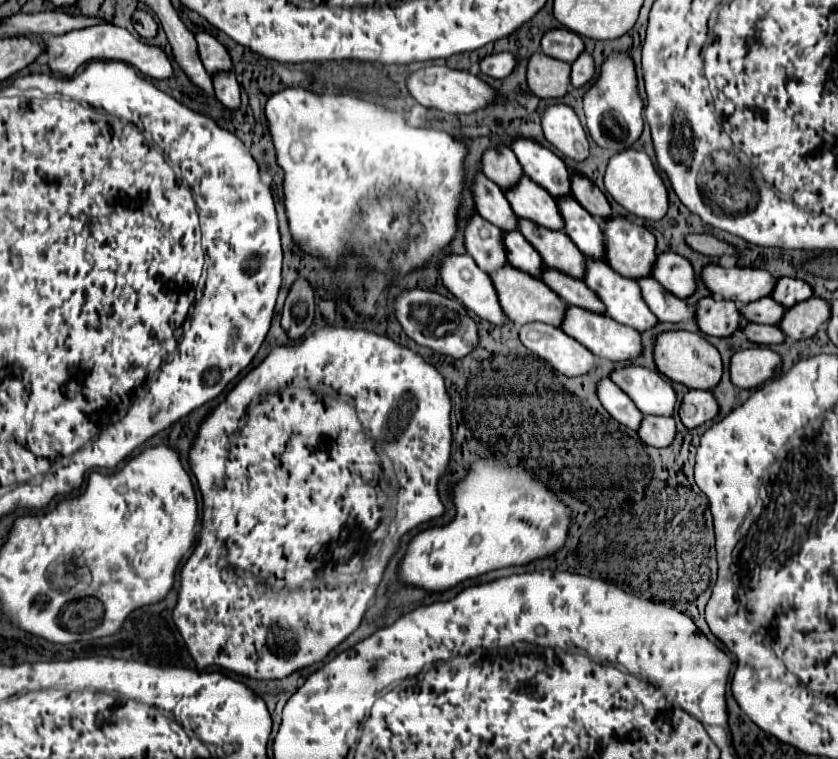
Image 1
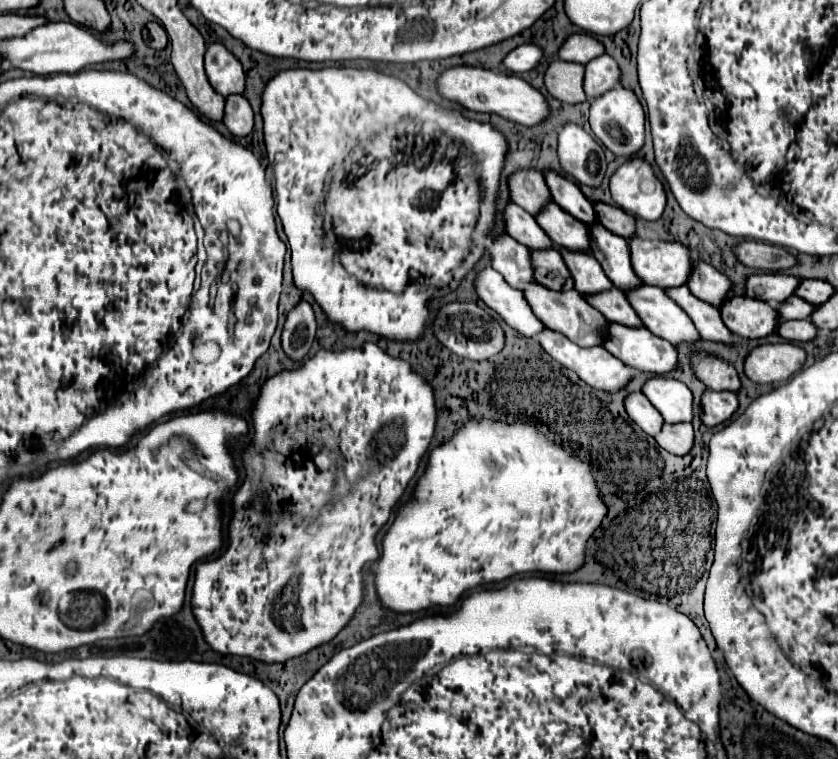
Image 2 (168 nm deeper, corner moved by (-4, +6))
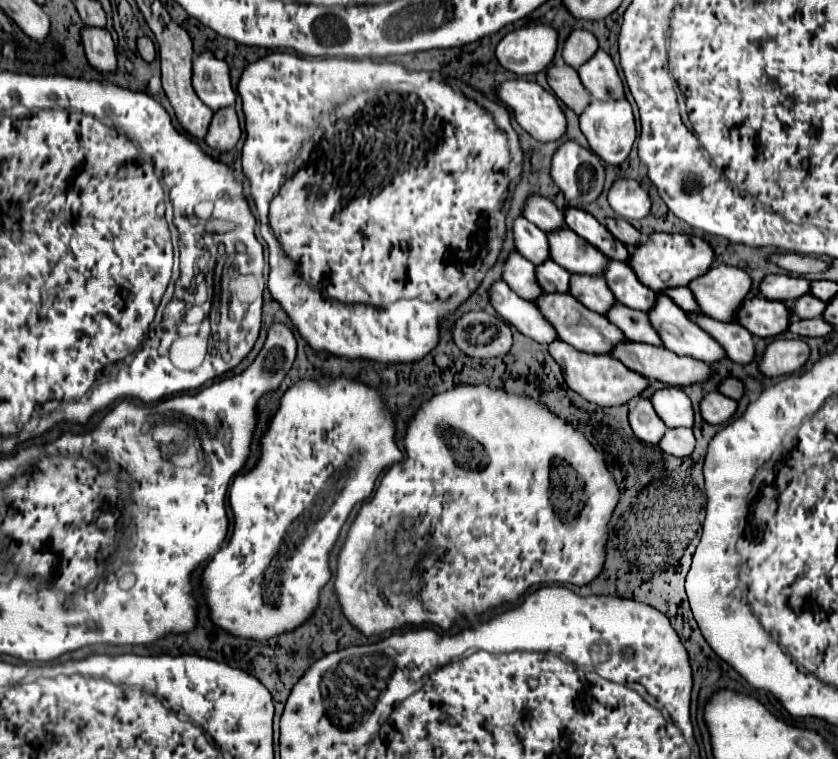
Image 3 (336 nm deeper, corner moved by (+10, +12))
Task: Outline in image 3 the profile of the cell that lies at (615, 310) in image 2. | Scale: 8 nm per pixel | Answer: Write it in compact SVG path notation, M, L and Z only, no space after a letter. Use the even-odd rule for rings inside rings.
M617 302L617 306L613 306L613 310L609 310L609 314L605 314L605 316L629 340L633 340L633 342L647 342L647 344L653 344L653 346L663 346L661 338L651 328L647 314L641 314L639 310L629 310L629 306L621 306L621 302Z

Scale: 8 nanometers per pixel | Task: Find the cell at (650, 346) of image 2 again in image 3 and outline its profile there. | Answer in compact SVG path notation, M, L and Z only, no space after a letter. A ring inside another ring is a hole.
M625 340L625 342L621 342L621 346L615 346L611 350L611 356L621 360L629 370L643 374L645 378L661 380L661 382L671 384L671 386L687 386L687 384L693 384L693 382L701 382L701 380L709 378L709 374L711 374L711 368L705 362L699 362L699 360L689 358L689 356L677 356L667 348L649 346L649 344L643 344L643 342Z

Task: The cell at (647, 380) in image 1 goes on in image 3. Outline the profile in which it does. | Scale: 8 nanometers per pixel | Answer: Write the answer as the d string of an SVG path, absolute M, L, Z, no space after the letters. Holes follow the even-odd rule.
M665 386L653 392L651 404L657 412L657 416L665 422L669 428L677 426L693 426L693 408L689 396L679 386Z

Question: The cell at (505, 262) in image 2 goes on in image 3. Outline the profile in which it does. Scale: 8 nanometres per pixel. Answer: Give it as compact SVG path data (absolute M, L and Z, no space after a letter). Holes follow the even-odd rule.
M511 250L503 264L503 280L517 292L521 298L531 300L543 294L535 278L535 266L517 250Z

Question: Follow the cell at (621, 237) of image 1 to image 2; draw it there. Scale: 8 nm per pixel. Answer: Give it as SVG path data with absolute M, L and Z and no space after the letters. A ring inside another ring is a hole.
M633 236L629 248L635 274L645 284L659 286L663 290L687 284L693 260L685 244L643 240L639 236Z

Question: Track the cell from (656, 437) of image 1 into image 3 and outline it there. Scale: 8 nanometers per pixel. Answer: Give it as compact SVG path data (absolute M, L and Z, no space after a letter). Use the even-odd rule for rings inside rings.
M667 428L659 448L671 456L689 456L695 448L695 436L691 428Z

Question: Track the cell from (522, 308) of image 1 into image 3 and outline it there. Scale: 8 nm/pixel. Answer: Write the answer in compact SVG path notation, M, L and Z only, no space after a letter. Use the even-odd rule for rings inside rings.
M541 294L539 298L533 300L533 304L543 314L543 318L549 320L549 324L557 330L557 336L563 342L575 346L577 350L609 354L615 344L625 340L623 332L617 330L617 326L613 326L607 318L601 318L601 314L593 314L591 310L585 310L585 306L581 306L581 302L577 302L577 298L573 298L571 294Z

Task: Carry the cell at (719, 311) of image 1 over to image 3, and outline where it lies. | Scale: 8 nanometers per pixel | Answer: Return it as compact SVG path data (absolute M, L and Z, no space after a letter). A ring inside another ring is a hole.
M751 298L741 302L737 310L737 324L745 326L753 336L775 336L787 330L791 312L783 302L773 302L767 298Z

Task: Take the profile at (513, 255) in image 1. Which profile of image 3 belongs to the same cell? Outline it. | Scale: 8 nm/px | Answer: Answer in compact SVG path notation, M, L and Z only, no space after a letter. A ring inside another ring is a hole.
M543 262L535 268L535 274L543 292L569 292L569 274L565 274L557 262Z

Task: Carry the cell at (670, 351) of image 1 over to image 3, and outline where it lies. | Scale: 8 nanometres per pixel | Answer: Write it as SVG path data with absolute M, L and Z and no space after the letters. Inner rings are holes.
M723 378L721 384L719 384L719 392L733 398L733 400L739 400L743 396L743 384L737 380L737 378Z

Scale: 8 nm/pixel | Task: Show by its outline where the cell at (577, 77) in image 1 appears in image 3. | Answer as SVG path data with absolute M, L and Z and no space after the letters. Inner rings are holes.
M597 50L591 60L579 66L577 74L593 98L623 98L621 78L607 52Z

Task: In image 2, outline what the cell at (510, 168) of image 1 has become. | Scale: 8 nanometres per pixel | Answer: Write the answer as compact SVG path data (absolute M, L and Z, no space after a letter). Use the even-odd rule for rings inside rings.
M517 172L509 178L511 200L527 210L531 216L537 216L553 198L549 186L541 172Z

